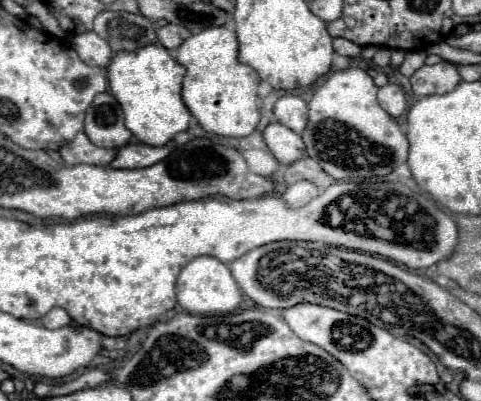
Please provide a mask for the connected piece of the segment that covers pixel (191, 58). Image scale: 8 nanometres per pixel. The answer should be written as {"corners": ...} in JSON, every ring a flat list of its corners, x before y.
{"corners":[[211,26,189,36,177,48,177,62,185,66,183,102,203,130,217,136,249,136,259,122,257,86,259,74,237,60,237,36,231,28]]}

